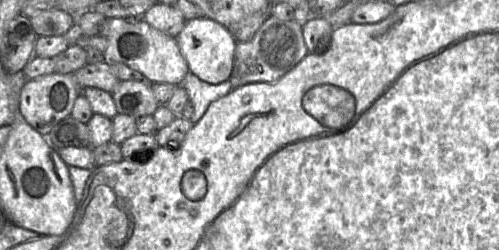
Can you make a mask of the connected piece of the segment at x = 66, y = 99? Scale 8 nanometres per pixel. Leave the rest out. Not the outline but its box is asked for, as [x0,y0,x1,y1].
[19,72,82,137]

